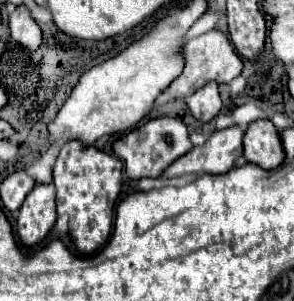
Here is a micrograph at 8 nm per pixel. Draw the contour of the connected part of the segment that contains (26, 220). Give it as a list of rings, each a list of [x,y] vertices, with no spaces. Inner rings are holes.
[[[36,184],[18,214],[18,236],[22,244],[34,246],[46,238],[56,222],[56,198],[52,184]]]

